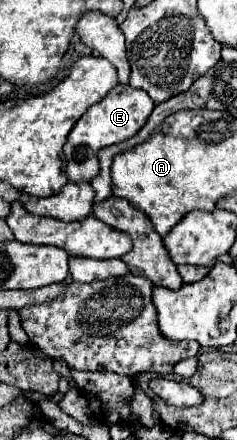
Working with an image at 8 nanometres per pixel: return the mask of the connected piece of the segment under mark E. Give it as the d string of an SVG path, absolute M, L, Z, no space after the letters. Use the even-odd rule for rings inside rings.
M115 86L101 102L93 104L75 124L71 134L67 136L67 142L63 146L65 154L65 172L69 182L91 182L99 174L99 158L97 152L101 148L119 144L131 136L135 136L147 122L149 114L153 112L155 104L145 96L145 92L133 88L133 86Z

